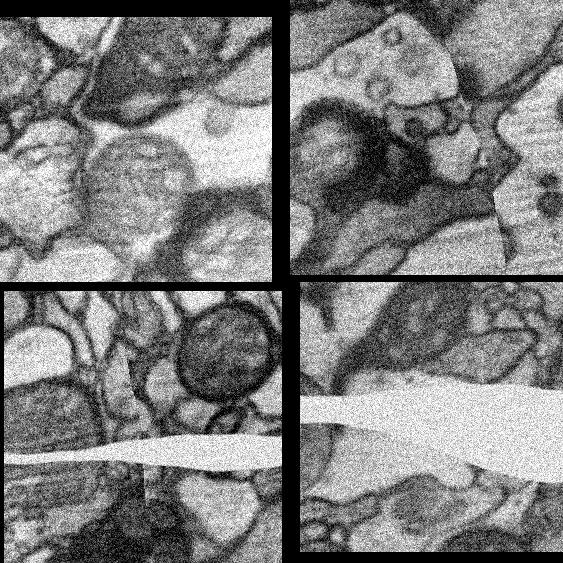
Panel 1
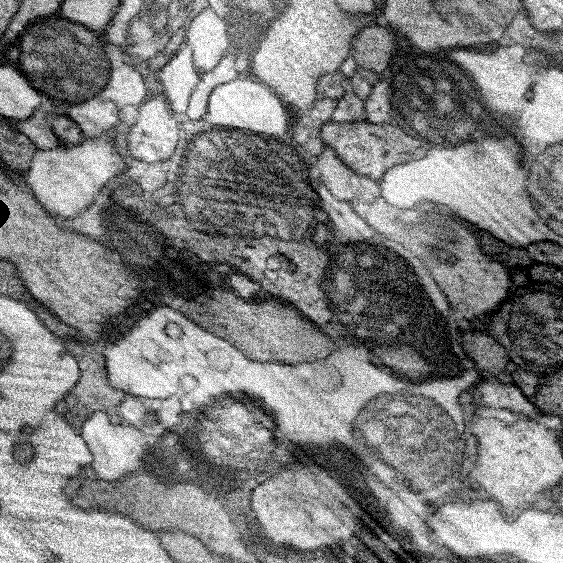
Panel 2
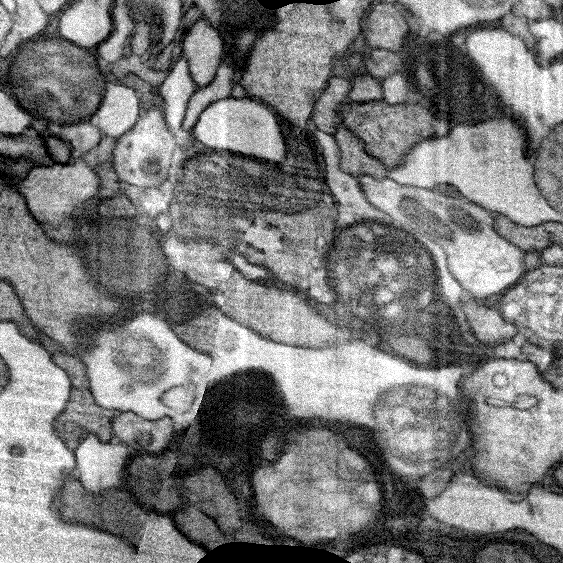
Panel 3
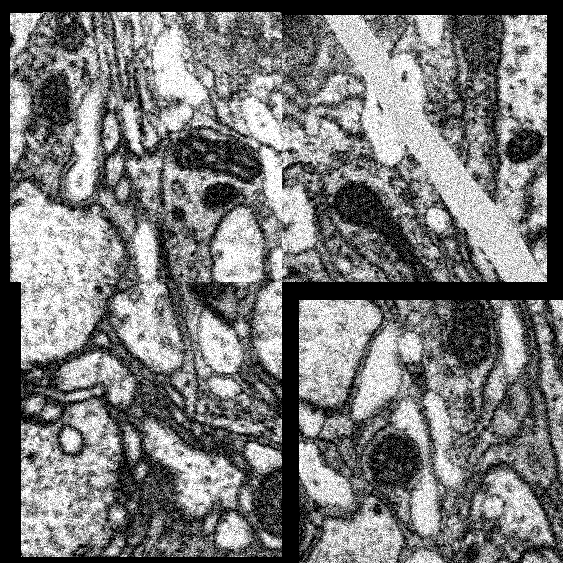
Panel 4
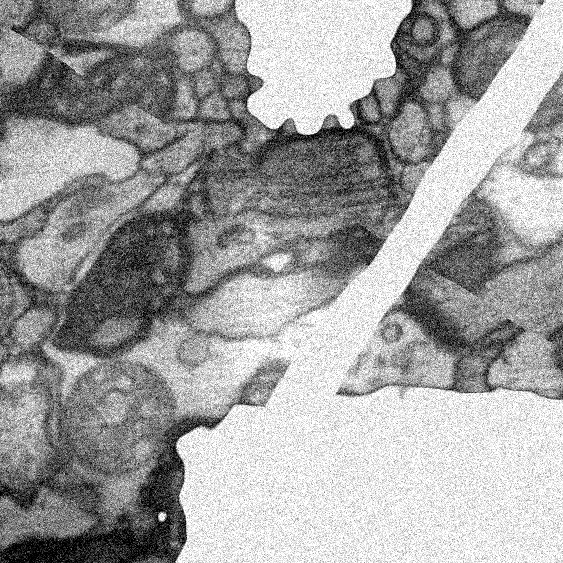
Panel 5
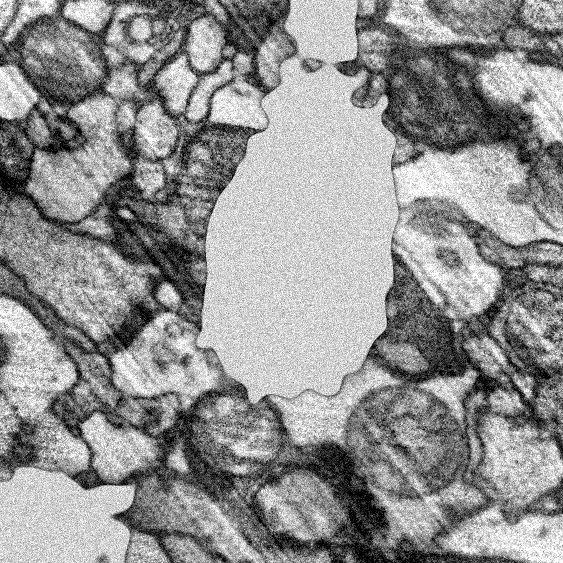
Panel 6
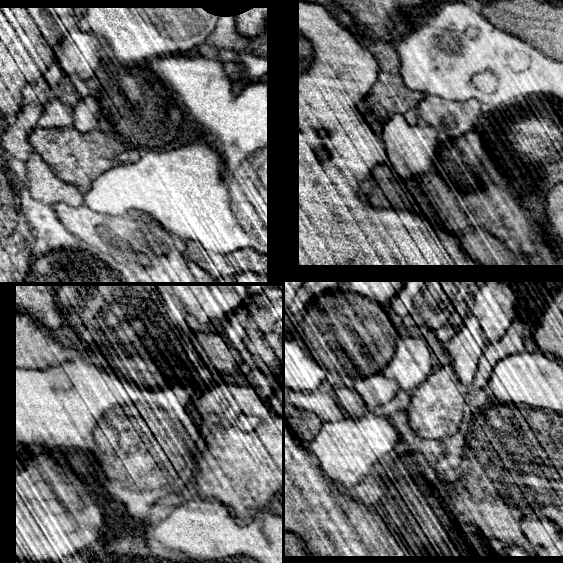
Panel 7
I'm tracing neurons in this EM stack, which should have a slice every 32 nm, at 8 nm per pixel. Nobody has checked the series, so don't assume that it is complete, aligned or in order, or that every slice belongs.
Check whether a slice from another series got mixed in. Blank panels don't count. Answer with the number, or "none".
4

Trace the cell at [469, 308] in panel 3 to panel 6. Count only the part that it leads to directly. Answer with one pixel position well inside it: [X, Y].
[486, 355]

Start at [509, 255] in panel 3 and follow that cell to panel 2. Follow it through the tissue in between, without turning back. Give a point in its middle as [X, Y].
[475, 285]

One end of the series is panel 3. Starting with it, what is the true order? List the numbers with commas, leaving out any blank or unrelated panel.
3, 7, 1, 2, 5, 6

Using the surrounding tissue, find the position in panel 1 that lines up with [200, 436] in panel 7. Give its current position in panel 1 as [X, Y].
[80, 170]

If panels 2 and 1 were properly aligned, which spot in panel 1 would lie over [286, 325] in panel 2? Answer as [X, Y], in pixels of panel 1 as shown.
[261, 60]

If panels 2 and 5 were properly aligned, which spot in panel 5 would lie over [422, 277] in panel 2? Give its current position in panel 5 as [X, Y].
[97, 250]

